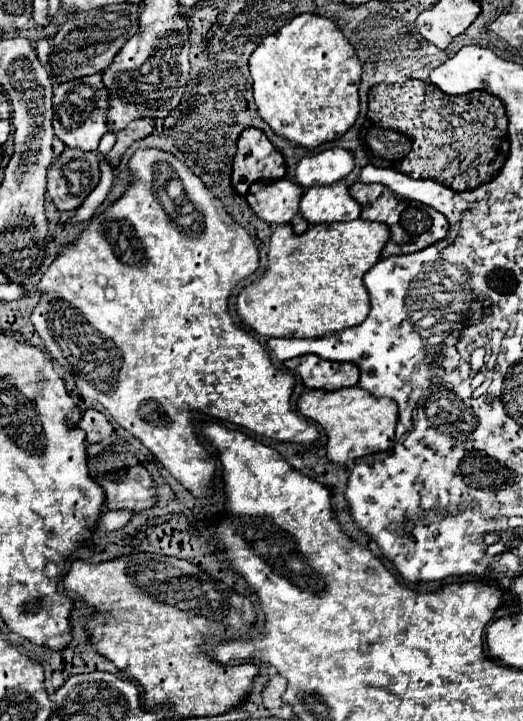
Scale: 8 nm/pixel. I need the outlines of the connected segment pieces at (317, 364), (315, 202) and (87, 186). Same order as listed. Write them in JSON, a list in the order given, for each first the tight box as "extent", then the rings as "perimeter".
[{"extent":[285,354,359,390],"perimeter":[[[305,354],[299,358],[291,358],[285,366],[297,372],[307,388],[319,390],[339,390],[347,386],[355,386],[359,382],[359,368],[349,362],[329,362],[321,360],[315,354]]]},{"extent":[301,180,361,224],"perimeter":[[[341,180],[325,188],[307,188],[301,198],[301,214],[309,224],[327,224],[359,218],[361,206]]]},{"extent":[47,148,99,212],"perimeter":[[[65,148],[49,168],[47,194],[59,212],[73,212],[93,192],[99,176],[99,158],[95,152]]]}]

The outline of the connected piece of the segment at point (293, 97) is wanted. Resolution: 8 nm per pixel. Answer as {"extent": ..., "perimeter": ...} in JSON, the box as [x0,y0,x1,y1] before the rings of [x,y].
{"extent":[249,14,361,150],"perimeter":[[[299,14],[293,22],[285,24],[277,34],[267,36],[251,54],[249,60],[255,102],[261,118],[273,128],[275,134],[297,142],[309,150],[315,150],[323,142],[341,138],[359,114],[359,84],[361,84],[361,62],[349,40],[335,26],[333,20],[317,14]]]}

